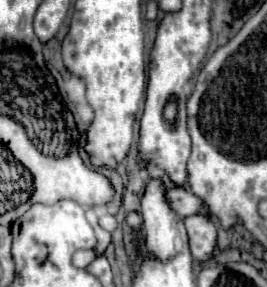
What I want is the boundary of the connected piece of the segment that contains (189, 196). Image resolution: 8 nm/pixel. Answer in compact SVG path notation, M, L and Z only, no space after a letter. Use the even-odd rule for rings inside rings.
M178 187L166 189L166 201L168 201L170 209L174 213L178 213L180 217L188 217L188 215L202 211L202 201L186 189L178 189Z

